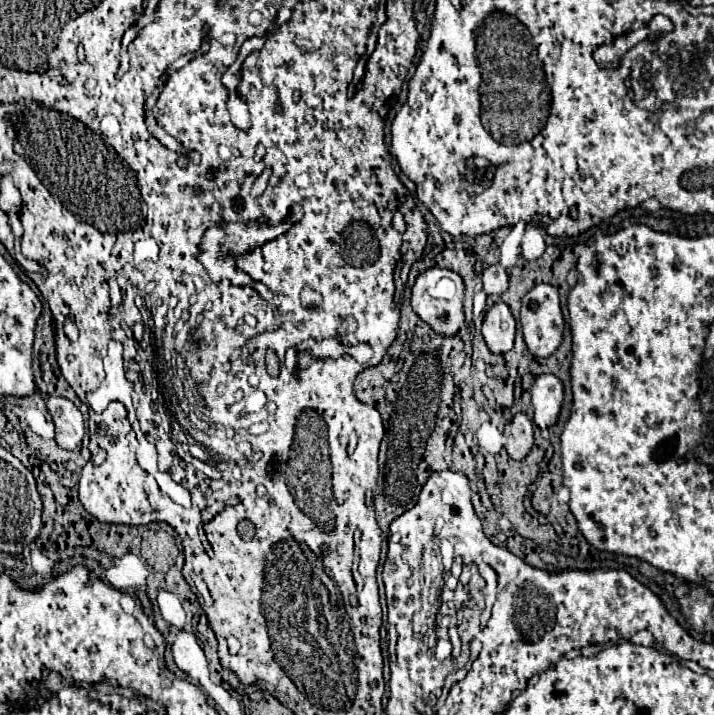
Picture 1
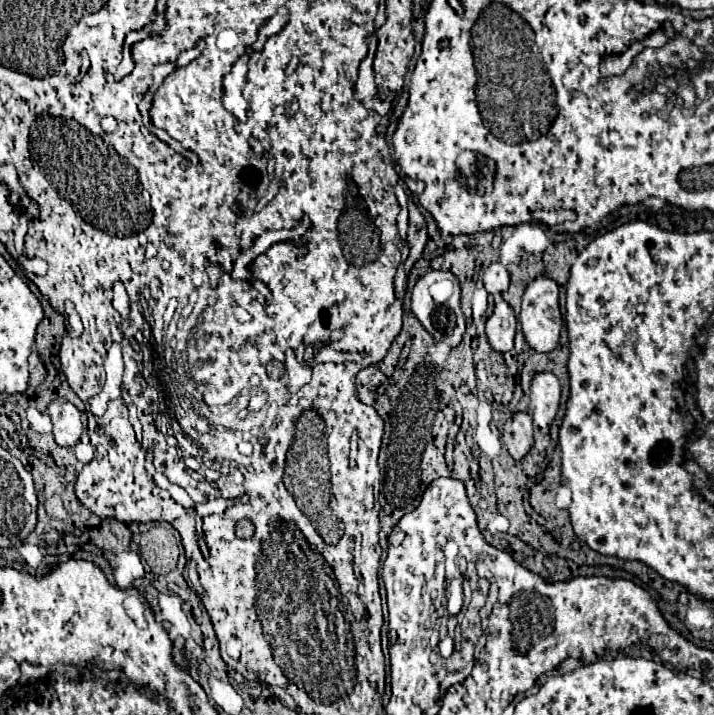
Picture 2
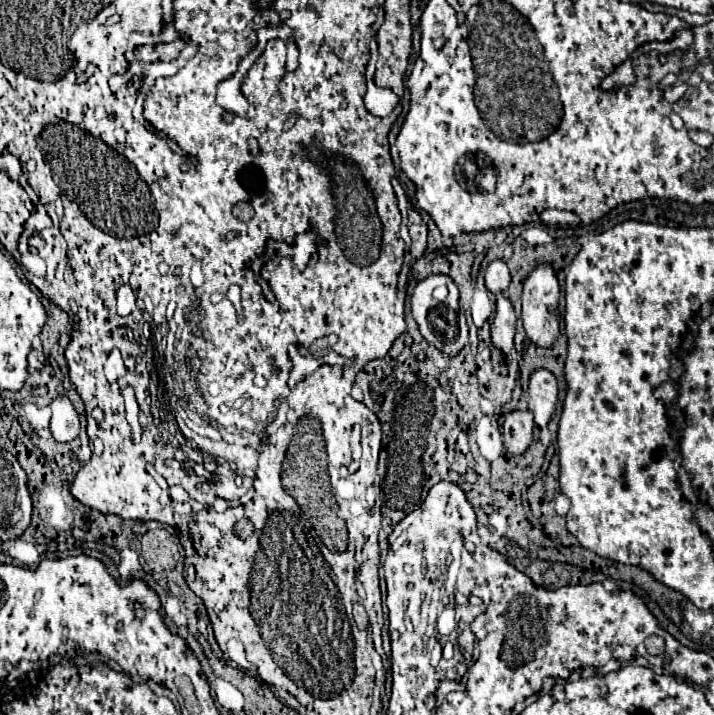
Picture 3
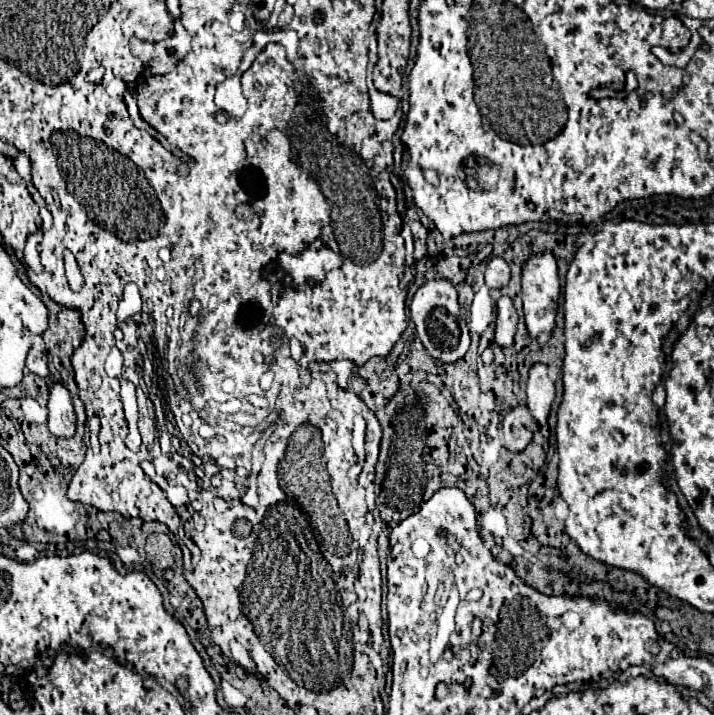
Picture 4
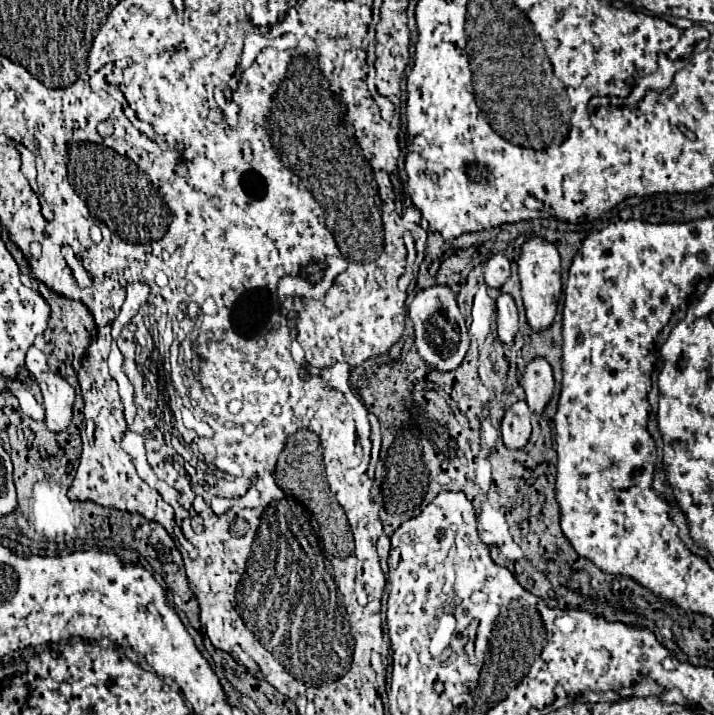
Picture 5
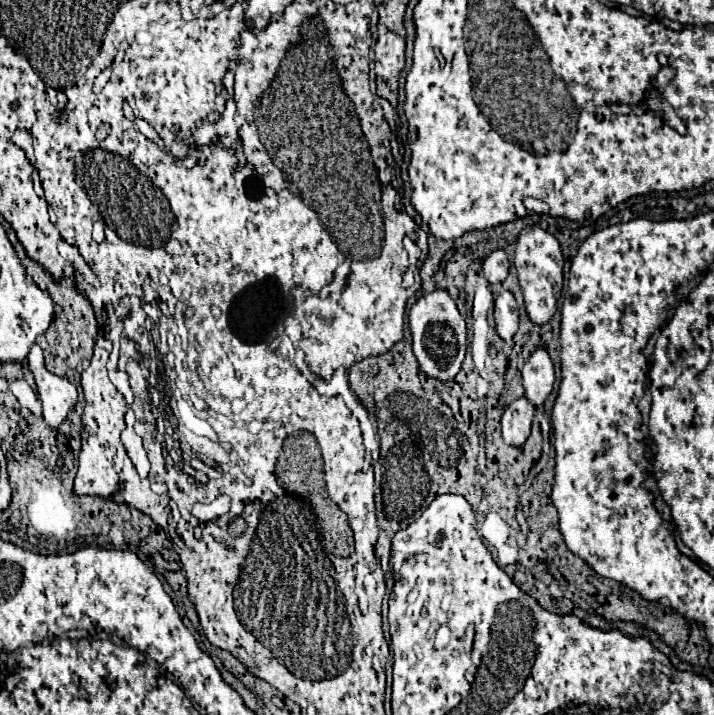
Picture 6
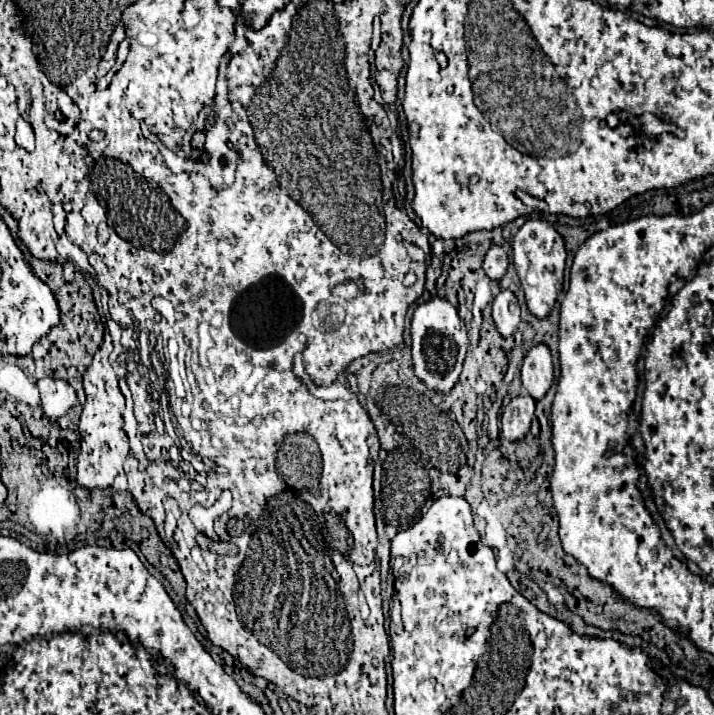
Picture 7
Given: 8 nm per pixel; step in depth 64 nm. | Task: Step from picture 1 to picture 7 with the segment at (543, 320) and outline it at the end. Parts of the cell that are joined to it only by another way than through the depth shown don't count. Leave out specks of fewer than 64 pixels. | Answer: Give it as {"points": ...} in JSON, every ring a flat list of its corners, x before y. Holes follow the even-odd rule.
{"points":[[528,220,512,240,512,262,516,266,528,310,538,318,548,316,550,308,556,304,558,294,562,292,564,264,566,264,564,238,558,234,558,230,550,222]]}

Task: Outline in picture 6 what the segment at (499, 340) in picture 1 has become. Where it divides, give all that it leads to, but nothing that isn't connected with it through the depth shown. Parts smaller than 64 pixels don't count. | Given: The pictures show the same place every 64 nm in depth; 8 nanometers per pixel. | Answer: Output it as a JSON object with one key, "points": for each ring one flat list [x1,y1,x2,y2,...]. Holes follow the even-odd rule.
{"points":[[502,292,496,298,494,306,494,320,496,320,496,330,502,340,510,340,516,330,518,330,518,308,512,292]]}

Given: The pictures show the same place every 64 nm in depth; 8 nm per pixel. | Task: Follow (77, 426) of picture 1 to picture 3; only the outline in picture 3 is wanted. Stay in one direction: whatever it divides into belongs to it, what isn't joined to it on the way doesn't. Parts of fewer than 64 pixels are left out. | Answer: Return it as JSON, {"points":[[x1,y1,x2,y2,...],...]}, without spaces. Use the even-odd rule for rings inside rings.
{"points":[[62,396,62,408,52,408,52,418,54,428,50,428,50,432,58,442,70,442,78,436,80,430,78,414,66,396]]}

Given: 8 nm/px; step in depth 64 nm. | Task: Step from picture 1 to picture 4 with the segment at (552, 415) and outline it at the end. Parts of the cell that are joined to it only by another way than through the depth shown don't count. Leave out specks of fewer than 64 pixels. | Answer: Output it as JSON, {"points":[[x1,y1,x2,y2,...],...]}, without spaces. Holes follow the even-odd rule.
{"points":[[532,364,530,374,528,374,528,382,526,382,526,394,528,394,528,408,532,412,532,416,544,424,548,414,550,414,550,406,554,402,554,382,548,376,548,366,546,364]]}

